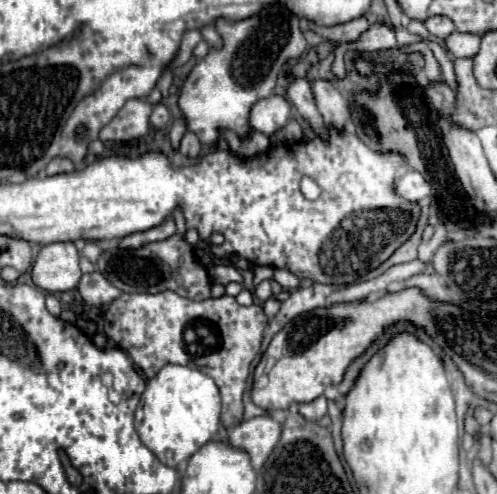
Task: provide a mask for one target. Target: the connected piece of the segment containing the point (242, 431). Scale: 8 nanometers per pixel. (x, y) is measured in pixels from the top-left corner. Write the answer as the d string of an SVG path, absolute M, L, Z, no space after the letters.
M258 416L240 422L230 430L228 442L250 454L254 470L260 470L282 434L282 424L272 416Z

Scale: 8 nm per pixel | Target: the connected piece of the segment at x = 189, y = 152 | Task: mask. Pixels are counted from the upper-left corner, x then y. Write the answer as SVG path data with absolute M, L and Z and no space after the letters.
M186 132L182 138L182 144L180 144L180 152L188 158L198 158L200 150L202 150L202 146L200 146L198 136L194 132Z

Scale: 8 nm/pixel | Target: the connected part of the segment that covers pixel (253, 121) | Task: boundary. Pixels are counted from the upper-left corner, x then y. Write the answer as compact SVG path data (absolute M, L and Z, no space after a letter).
M268 96L258 100L250 112L250 126L266 136L274 134L282 126L288 124L292 114L290 102L284 96Z

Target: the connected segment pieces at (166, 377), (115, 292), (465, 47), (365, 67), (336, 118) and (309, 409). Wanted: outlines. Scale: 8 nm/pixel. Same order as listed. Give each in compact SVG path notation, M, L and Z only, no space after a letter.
M166 364L154 378L148 380L146 390L136 408L134 426L142 444L156 454L166 466L182 466L206 442L214 440L220 424L220 390L216 382L196 368Z
M100 272L84 274L78 284L78 290L80 290L80 296L84 298L84 302L90 306L106 306L122 294L116 286L108 284L108 280L104 280L104 276L100 276Z
M452 32L446 40L444 40L448 52L452 54L452 58L472 58L476 56L478 48L480 48L480 36L476 34L462 34L462 32Z
M358 56L354 60L354 68L356 68L356 72L360 76L370 76L374 72L374 68L376 68L376 62L370 62L370 60L364 60L362 56Z
M314 80L312 92L314 92L314 100L320 114L324 116L324 122L328 126L334 126L338 132L342 132L344 126L348 124L348 102L326 80Z
M320 396L308 404L298 404L298 412L306 418L306 420L320 420L326 414L326 398Z

